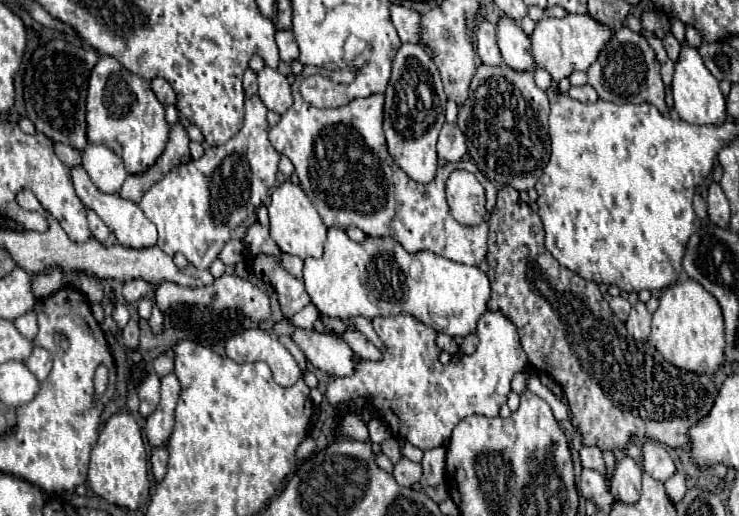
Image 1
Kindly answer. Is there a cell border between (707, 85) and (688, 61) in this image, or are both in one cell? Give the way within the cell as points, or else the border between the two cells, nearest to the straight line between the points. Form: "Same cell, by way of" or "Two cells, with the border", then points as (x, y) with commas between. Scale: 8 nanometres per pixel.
Same cell, by way of (696, 76)

